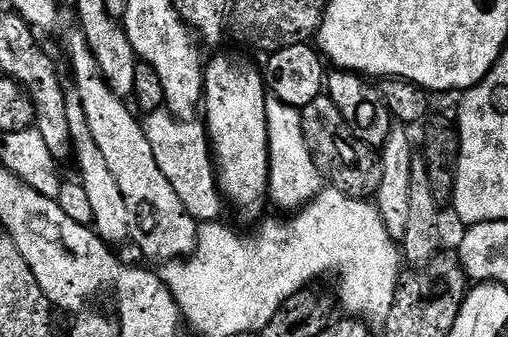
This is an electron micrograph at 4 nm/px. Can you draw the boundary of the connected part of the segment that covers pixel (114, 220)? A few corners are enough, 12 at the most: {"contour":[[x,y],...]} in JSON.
{"contour":[[65,97],[78,182],[103,243],[128,243],[130,209],[86,125],[82,101]]}

